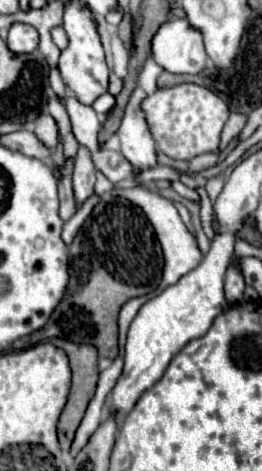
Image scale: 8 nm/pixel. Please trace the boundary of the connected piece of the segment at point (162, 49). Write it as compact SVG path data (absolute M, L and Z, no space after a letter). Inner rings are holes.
M173 19L159 27L153 37L151 57L169 73L201 73L207 63L203 37L195 29L189 29L189 23L185 19Z

